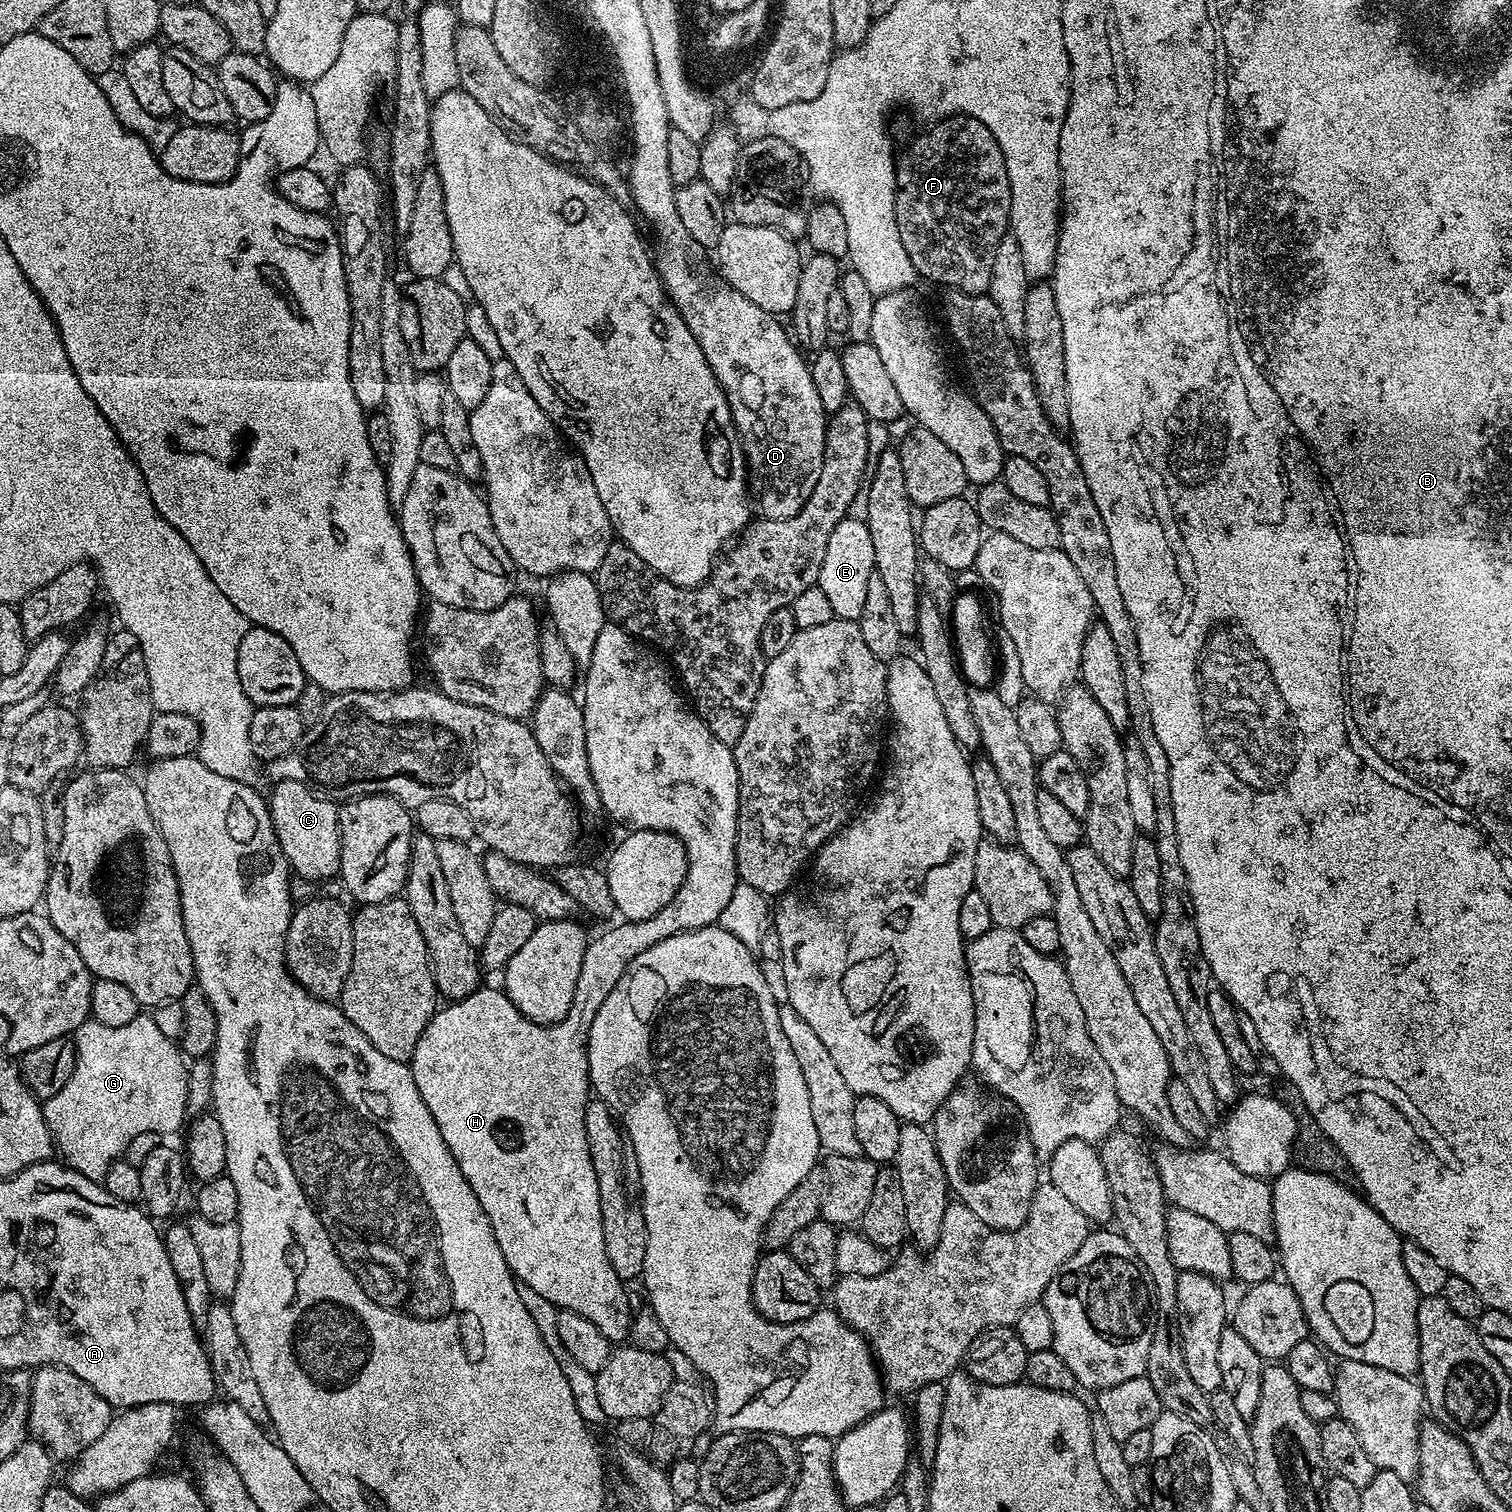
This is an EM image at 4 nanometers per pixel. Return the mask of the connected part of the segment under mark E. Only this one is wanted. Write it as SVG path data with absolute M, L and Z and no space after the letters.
M849 518L838 522L838 526L834 526L830 534L830 542L826 542L826 558L822 558L822 570L818 581L818 587L822 590L822 594L826 594L835 619L859 621L862 605L866 602L866 586L870 583L870 574L875 567L874 542L870 542L870 530L867 523L860 518Z

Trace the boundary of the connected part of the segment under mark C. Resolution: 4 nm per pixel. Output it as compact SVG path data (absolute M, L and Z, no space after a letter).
M278 780L271 787L272 796L267 797L268 813L289 869L304 880L328 880L331 876L333 879L340 871L339 807L302 782Z

